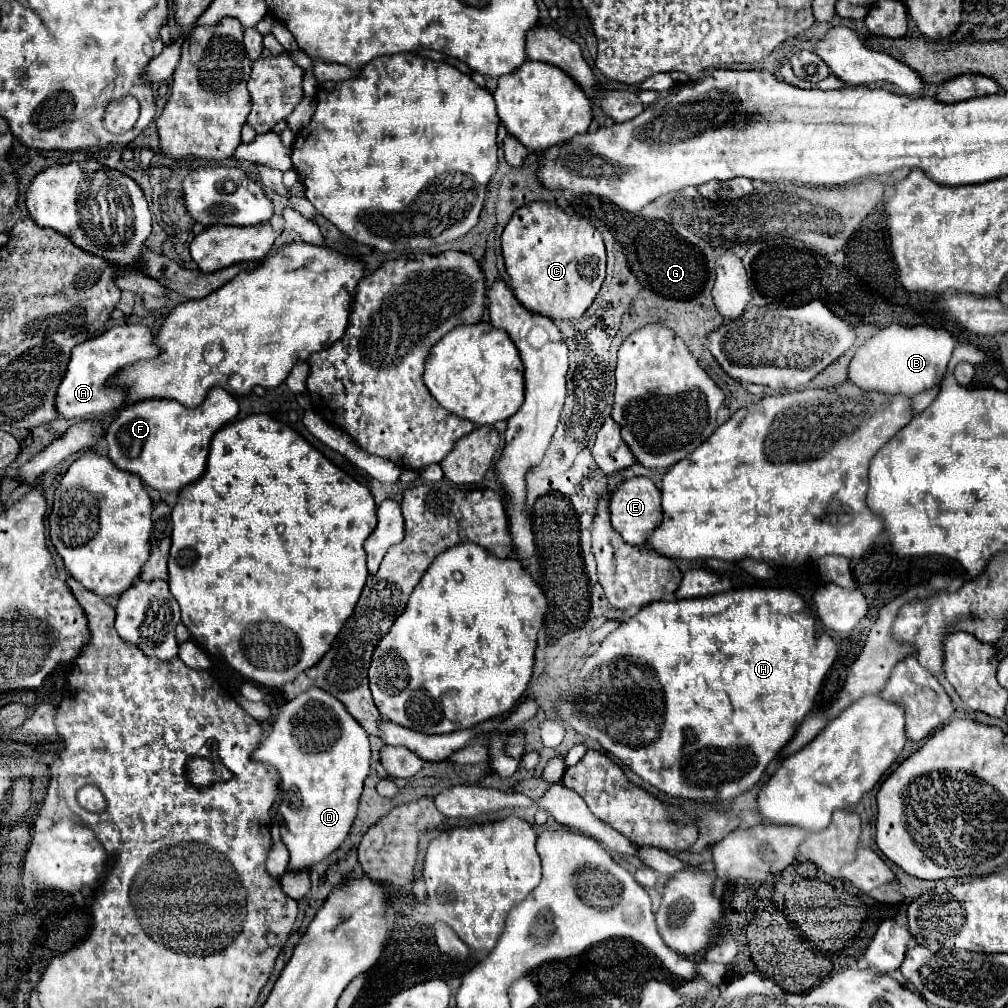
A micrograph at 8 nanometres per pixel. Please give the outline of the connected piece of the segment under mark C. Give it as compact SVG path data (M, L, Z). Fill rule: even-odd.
M534 201L520 207L502 233L502 251L518 301L550 319L578 319L604 281L606 249L602 233L588 219L568 215L554 203Z

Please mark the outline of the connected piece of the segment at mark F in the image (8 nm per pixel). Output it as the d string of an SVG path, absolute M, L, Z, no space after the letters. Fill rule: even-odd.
M212 387L206 399L194 409L172 399L136 401L120 407L114 415L106 433L108 457L114 465L136 473L146 485L158 491L180 491L184 485L202 477L212 435L226 423L234 421L236 415L236 399L220 387Z

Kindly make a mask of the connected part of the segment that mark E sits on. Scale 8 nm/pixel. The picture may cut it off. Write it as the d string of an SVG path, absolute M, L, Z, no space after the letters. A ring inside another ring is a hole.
M634 477L616 487L610 499L610 513L612 513L612 527L622 535L622 539L630 545L642 547L648 541L648 535L660 525L662 521L662 505L660 505L660 491L648 477Z

